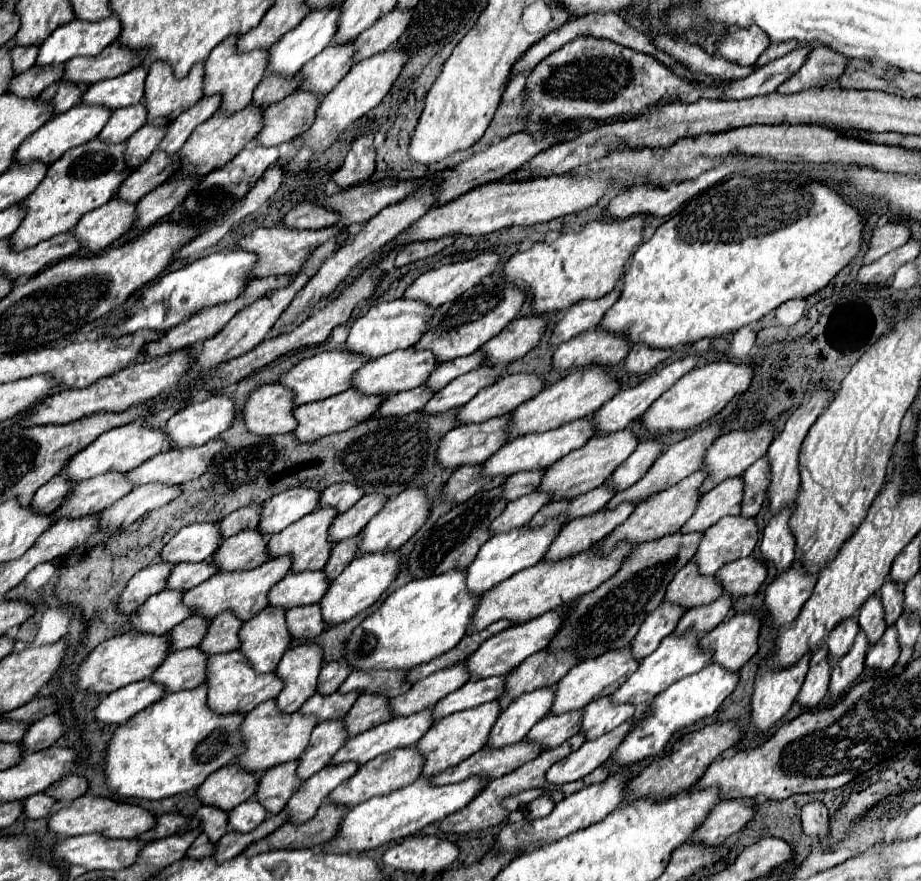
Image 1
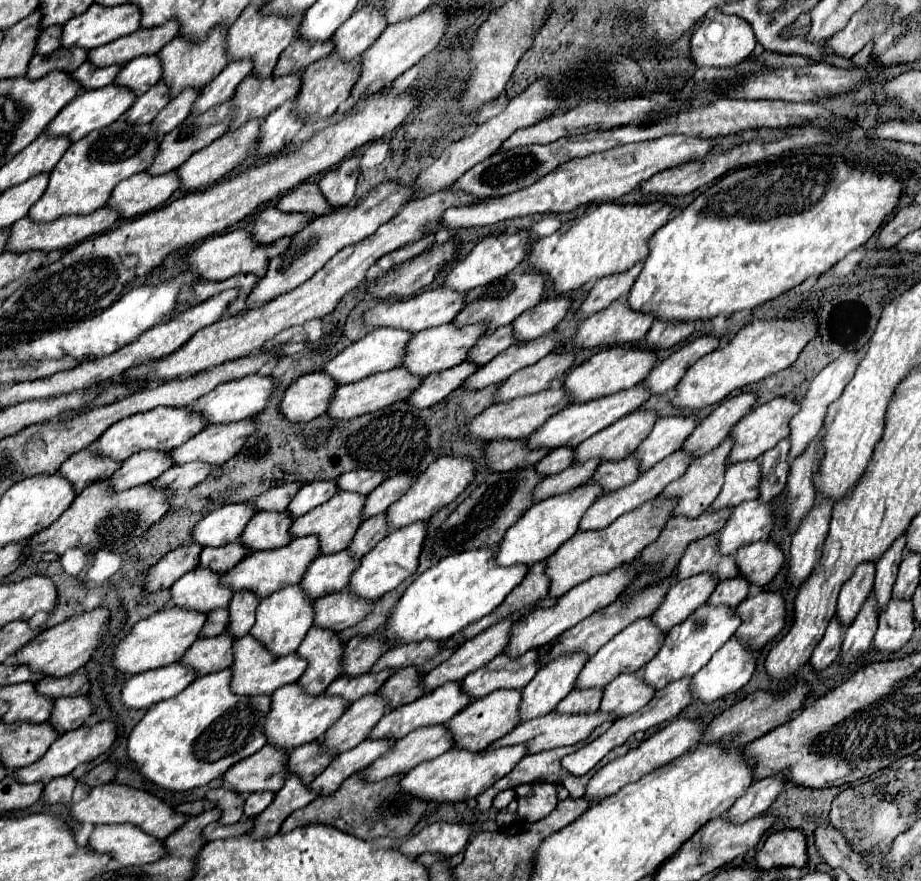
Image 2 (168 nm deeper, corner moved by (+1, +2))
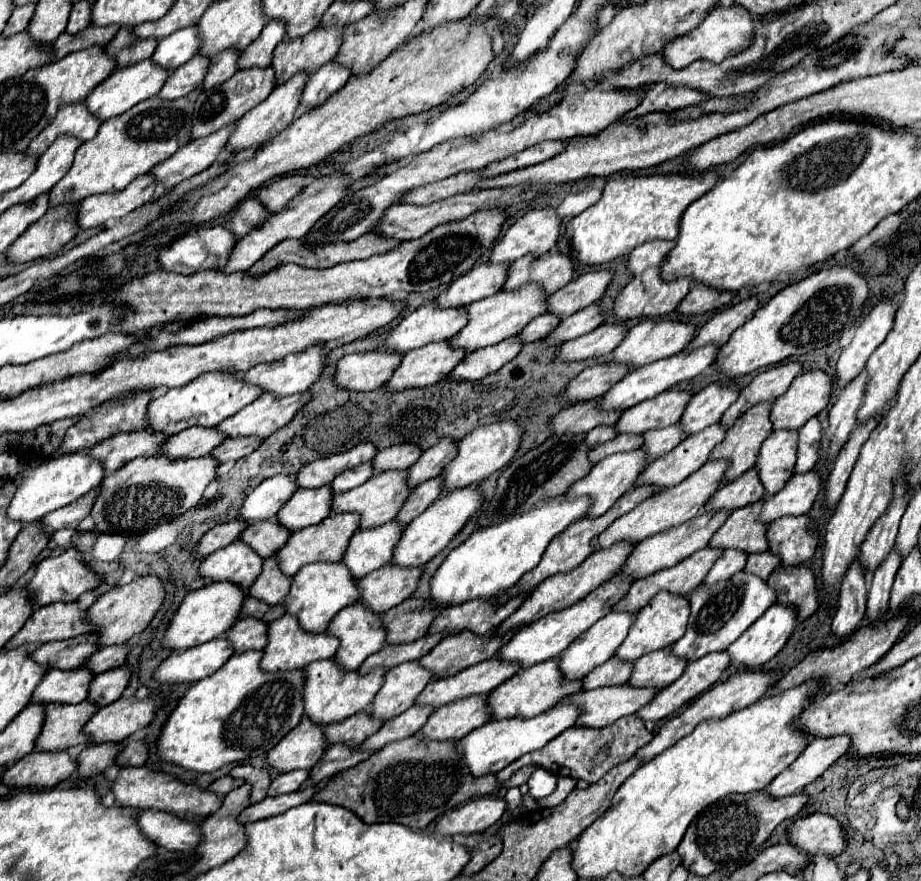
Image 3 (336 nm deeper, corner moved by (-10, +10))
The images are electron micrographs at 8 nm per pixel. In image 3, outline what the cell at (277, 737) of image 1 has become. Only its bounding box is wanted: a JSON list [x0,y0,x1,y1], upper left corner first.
[303,660,385,726]

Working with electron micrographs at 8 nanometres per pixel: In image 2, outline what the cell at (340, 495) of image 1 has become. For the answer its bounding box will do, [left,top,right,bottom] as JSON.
[338,470,386,494]

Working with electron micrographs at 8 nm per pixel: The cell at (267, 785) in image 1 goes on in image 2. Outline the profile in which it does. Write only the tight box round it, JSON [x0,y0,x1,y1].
[288,742,332,784]

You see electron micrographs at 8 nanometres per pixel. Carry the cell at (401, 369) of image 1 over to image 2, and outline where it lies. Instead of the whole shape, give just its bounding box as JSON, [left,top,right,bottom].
[402,322,484,376]

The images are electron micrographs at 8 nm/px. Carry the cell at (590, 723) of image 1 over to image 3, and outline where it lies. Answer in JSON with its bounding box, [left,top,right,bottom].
[627,648,687,690]

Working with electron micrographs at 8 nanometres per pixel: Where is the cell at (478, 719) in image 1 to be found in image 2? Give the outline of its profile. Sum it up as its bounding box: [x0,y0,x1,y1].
[448,688,522,752]

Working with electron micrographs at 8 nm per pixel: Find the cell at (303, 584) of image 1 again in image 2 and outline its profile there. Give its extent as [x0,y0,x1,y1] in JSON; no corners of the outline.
[300,550,360,598]

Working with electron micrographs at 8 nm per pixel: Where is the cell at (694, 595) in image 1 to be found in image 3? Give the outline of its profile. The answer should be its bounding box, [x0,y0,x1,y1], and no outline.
[709,502,765,554]

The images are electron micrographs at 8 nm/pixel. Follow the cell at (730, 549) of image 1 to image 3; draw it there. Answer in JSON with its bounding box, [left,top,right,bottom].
[759,472,821,524]

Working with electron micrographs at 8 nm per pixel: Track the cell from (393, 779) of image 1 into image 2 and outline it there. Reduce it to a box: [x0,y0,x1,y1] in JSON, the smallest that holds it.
[366,724,454,780]

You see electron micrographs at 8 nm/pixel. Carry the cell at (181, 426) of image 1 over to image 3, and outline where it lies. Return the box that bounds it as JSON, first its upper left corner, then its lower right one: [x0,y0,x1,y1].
[241,346,327,398]

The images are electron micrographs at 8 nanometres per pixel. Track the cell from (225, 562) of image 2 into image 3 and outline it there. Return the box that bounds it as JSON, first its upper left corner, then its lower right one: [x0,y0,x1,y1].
[237,520,291,558]

